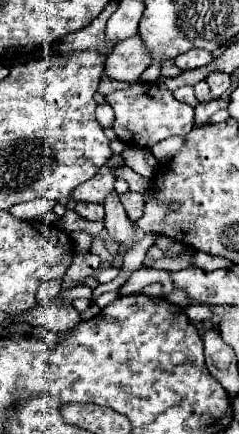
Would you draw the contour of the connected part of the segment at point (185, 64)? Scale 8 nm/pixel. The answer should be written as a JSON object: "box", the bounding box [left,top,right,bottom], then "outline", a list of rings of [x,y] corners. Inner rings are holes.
{"box":[174,49,212,71],"outline":[[[192,49],[188,53],[182,53],[174,59],[174,63],[182,69],[182,71],[190,71],[190,69],[198,69],[198,67],[204,67],[212,61],[212,55],[204,49]]]}

